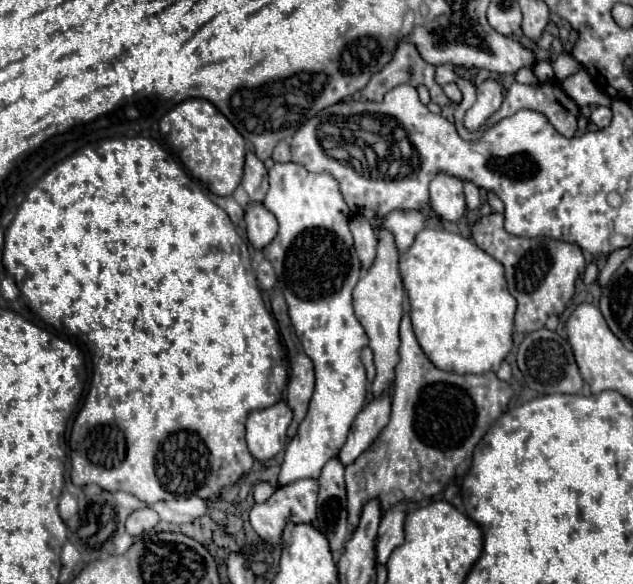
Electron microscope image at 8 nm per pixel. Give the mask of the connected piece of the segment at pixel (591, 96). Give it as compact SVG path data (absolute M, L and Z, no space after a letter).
M579 69L575 75L569 75L569 83L561 83L561 87L565 89L565 93L569 93L569 97L573 97L573 101L577 101L579 107L583 105L609 105L611 97L601 93L593 81L589 79L585 69Z

